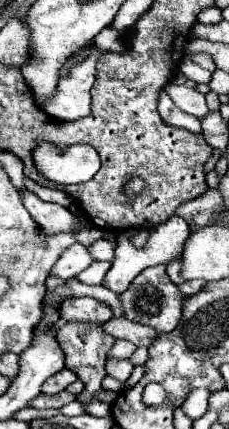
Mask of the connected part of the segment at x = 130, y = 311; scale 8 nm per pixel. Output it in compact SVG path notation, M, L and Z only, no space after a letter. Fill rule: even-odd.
M157 265L143 270L132 281L132 285L120 295L120 303L122 303L122 311L124 311L126 319L154 327L160 333L170 333L180 323L182 299L184 299L184 295L170 281L170 277L166 274L165 265Z

